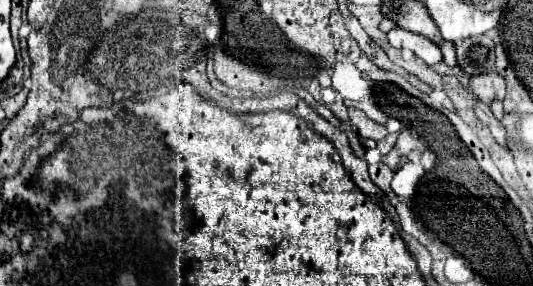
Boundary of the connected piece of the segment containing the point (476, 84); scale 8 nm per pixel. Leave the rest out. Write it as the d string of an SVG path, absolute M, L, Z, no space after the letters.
M488 72L488 74L480 74L480 76L472 76L468 90L476 100L480 100L484 104L492 104L494 100L504 100L506 82L496 72Z

